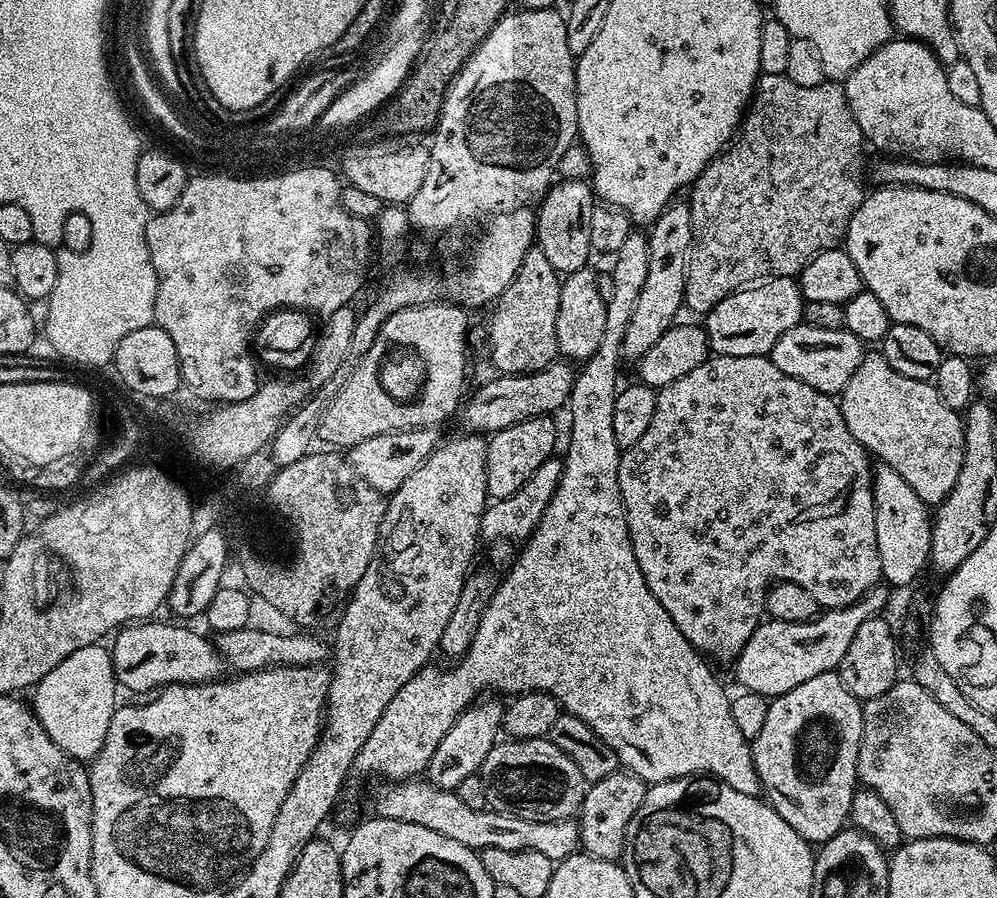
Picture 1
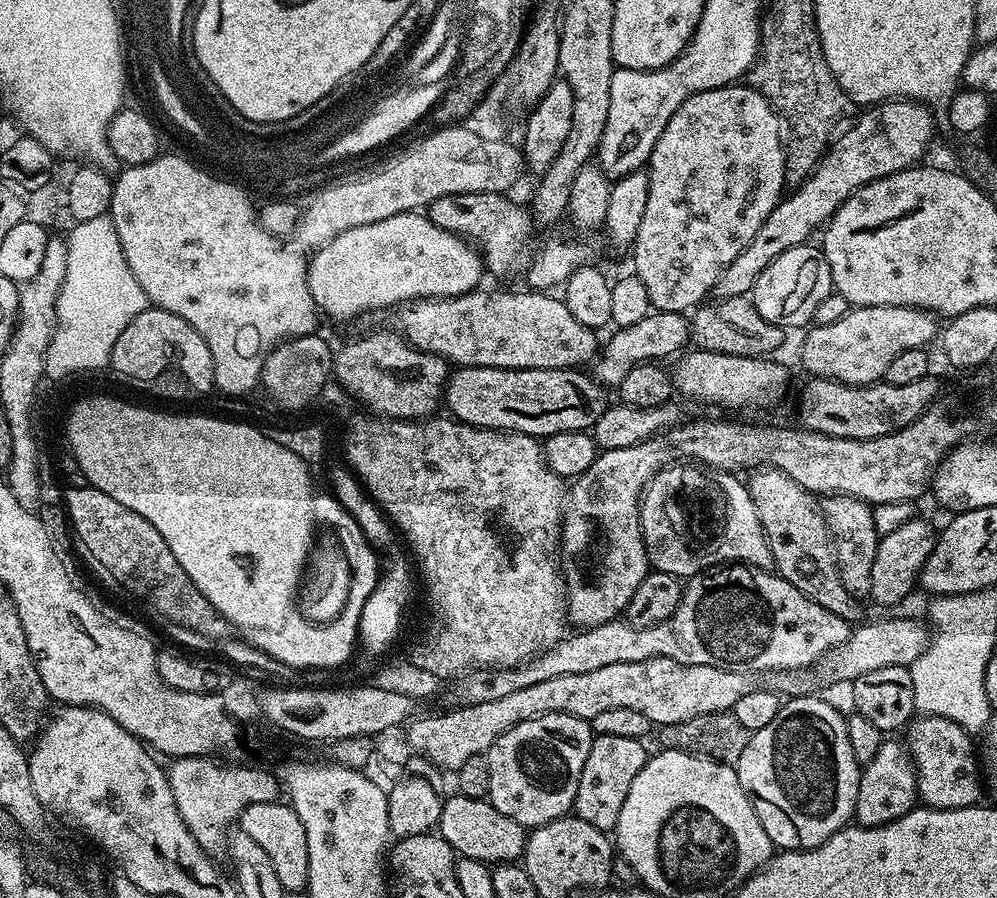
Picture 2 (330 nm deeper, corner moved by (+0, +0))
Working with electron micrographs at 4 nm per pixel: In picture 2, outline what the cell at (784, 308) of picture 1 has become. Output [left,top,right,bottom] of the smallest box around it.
[590,312,690,386]

